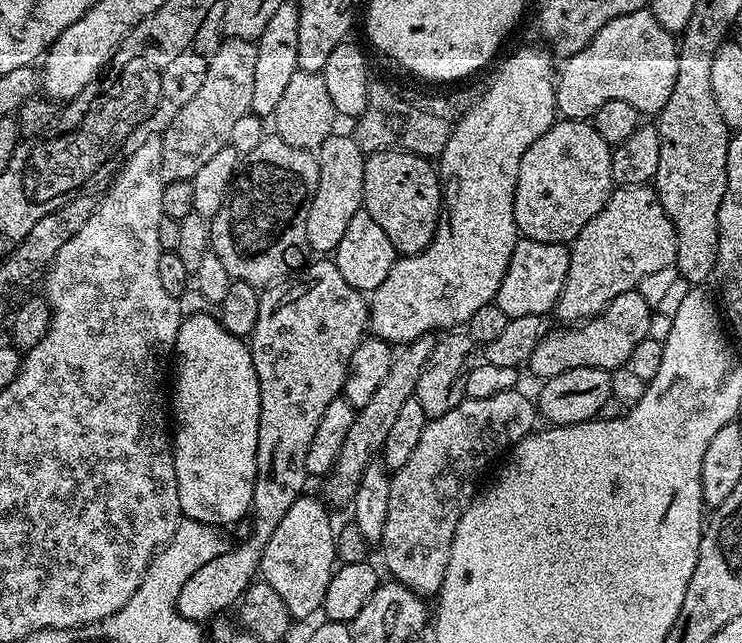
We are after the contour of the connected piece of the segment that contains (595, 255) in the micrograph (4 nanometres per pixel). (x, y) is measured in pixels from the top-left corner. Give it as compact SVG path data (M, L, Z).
M647 184L629 188L617 187L608 200L608 205L598 210L598 214L594 214L594 218L590 218L590 222L586 222L575 240L571 241L570 255L572 261L568 267L564 289L554 309L554 316L560 322L583 322L599 316L607 304L618 298L618 294L639 289L640 283L647 276L656 276L663 268L671 269L676 263L676 231L655 187Z

